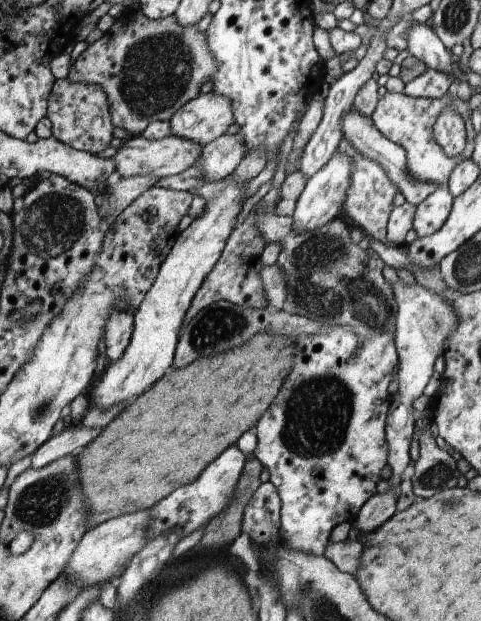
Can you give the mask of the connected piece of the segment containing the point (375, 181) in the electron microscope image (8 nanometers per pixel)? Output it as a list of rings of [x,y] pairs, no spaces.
[[[342,137],[336,151],[345,153],[347,157],[353,159],[353,175],[351,175],[351,183],[349,183],[349,189],[347,189],[347,196],[343,205],[347,217],[349,217],[353,225],[356,225],[361,230],[364,236],[391,247],[392,244],[387,238],[386,226],[391,211],[395,209],[394,199],[401,191],[391,183],[389,175],[385,173],[385,169],[379,163],[375,163],[375,161],[367,159],[365,155],[361,155],[353,147],[353,143],[349,143],[345,137]]]

